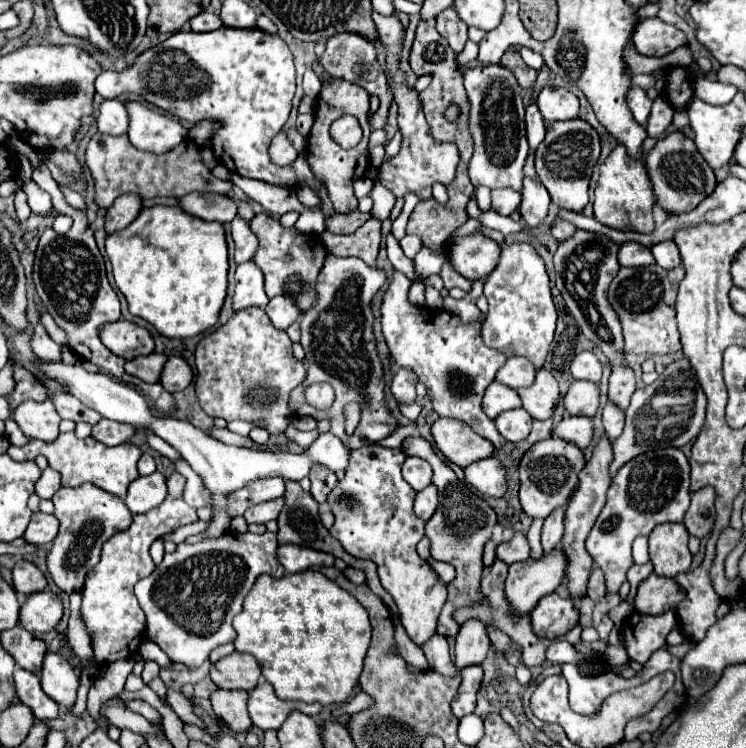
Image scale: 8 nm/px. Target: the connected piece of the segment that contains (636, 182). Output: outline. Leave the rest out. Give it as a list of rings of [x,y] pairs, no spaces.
[[[621,145],[615,147],[611,155],[605,159],[605,163],[601,165],[601,175],[595,187],[595,203],[593,203],[595,219],[613,229],[651,233],[655,229],[653,213],[651,213],[653,203],[655,203],[655,195],[643,159],[635,161],[627,155],[627,151]]]

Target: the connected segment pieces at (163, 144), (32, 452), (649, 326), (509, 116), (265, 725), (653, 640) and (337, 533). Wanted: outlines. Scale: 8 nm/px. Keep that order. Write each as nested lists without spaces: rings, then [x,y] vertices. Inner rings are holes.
[[[125,103],[129,111],[129,141],[149,153],[167,153],[185,139],[185,127],[171,115],[141,103]]]
[[[61,433],[53,443],[43,443],[39,439],[31,439],[29,443],[21,445],[21,447],[11,445],[7,449],[7,453],[15,461],[27,461],[37,455],[45,455],[49,461],[49,467],[61,473],[61,487],[77,487],[77,485],[89,481],[107,493],[125,497],[129,483],[139,477],[137,463],[141,457],[141,449],[131,447],[131,443],[121,443],[121,445],[109,447],[93,437],[79,439],[79,437],[75,437],[75,433]]]
[[[659,265],[637,267],[637,269],[621,267],[621,271],[609,285],[609,303],[617,311],[623,325],[625,353],[669,355],[681,351],[673,305],[679,281],[683,277],[685,277],[683,267],[675,269],[661,269]]]
[[[475,67],[465,69],[465,91],[469,99],[469,131],[475,141],[475,153],[469,163],[469,177],[473,185],[487,185],[489,189],[509,187],[521,191],[523,163],[529,153],[525,137],[525,105],[523,89],[509,69]]]
[[[263,679],[249,693],[249,715],[251,715],[251,721],[253,721],[253,725],[257,725],[263,731],[267,731],[267,729],[279,729],[291,711],[298,710],[314,717],[322,709],[323,705],[319,705],[319,703],[308,705],[300,701],[297,701],[297,703],[295,701],[281,701],[275,695],[273,685],[267,683],[267,681],[263,681]]]
[[[667,611],[661,615],[633,613],[629,617],[629,623],[621,627],[623,637],[627,641],[625,649],[629,659],[643,665],[653,651],[665,647],[665,637],[675,627],[677,627],[675,611]]]
[[[367,445],[351,451],[345,477],[329,493],[327,503],[335,515],[331,535],[341,541],[343,549],[353,557],[371,559],[377,565],[381,585],[393,597],[407,635],[421,645],[435,635],[447,585],[433,571],[429,561],[417,555],[415,547],[425,535],[425,521],[413,513],[415,491],[401,477],[403,461],[405,455],[401,449]]]

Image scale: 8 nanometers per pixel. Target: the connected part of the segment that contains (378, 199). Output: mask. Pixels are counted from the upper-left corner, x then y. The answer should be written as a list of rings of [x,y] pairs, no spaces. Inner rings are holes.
[[[377,167],[369,169],[369,179],[373,181],[373,189],[371,189],[369,197],[375,203],[371,215],[379,217],[379,221],[385,221],[385,219],[389,219],[389,213],[391,213],[391,209],[395,205],[395,195],[381,185],[381,181],[379,181],[379,169]]]

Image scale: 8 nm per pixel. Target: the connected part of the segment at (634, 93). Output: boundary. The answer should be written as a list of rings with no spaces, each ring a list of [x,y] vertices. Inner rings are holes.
[[[631,89],[629,91],[629,97],[627,97],[627,103],[629,103],[629,109],[631,109],[635,121],[639,121],[641,125],[645,125],[653,103],[647,97],[647,93],[643,89]]]

